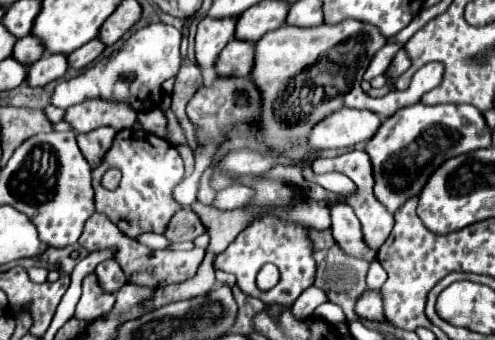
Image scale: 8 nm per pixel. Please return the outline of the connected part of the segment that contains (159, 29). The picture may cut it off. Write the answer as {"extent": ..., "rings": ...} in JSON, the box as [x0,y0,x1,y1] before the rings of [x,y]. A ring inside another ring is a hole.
{"extent":[51,24,181,112],"rings":[[[149,24],[137,30],[123,46],[107,58],[107,64],[87,68],[77,80],[63,80],[55,86],[51,104],[57,108],[69,108],[71,104],[79,104],[91,98],[127,102],[135,112],[147,112],[157,108],[163,98],[161,84],[167,78],[177,76],[181,66],[181,32],[169,24]]]}

